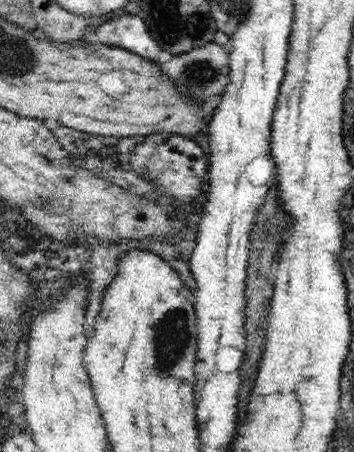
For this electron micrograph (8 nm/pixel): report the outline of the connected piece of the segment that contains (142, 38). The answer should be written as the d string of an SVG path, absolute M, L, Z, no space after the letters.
M134 9L129 14L116 16L101 24L92 38L108 46L120 46L134 54L140 54L146 60L158 60L158 44L154 44L152 35L146 28L147 24L141 14Z

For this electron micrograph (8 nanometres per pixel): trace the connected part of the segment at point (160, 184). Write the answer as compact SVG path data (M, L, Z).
M152 134L145 136L129 154L134 173L153 182L166 196L174 196L188 204L200 196L201 186L208 178L208 155L193 138L178 134Z

